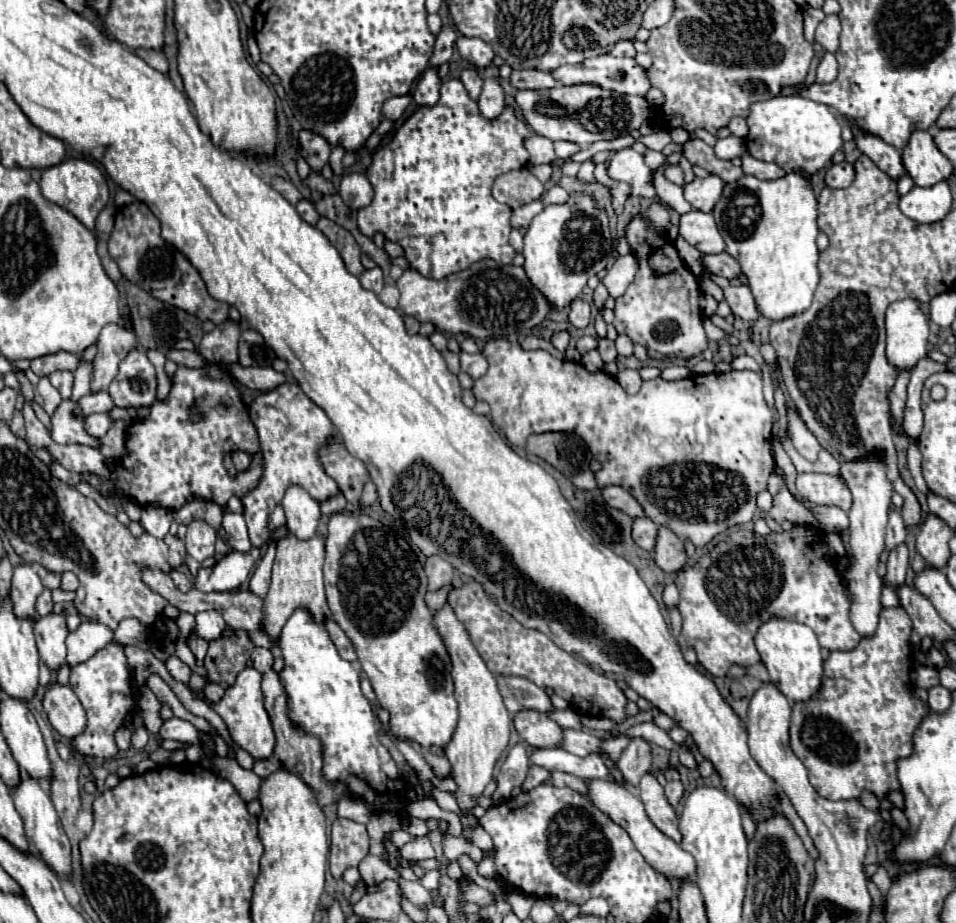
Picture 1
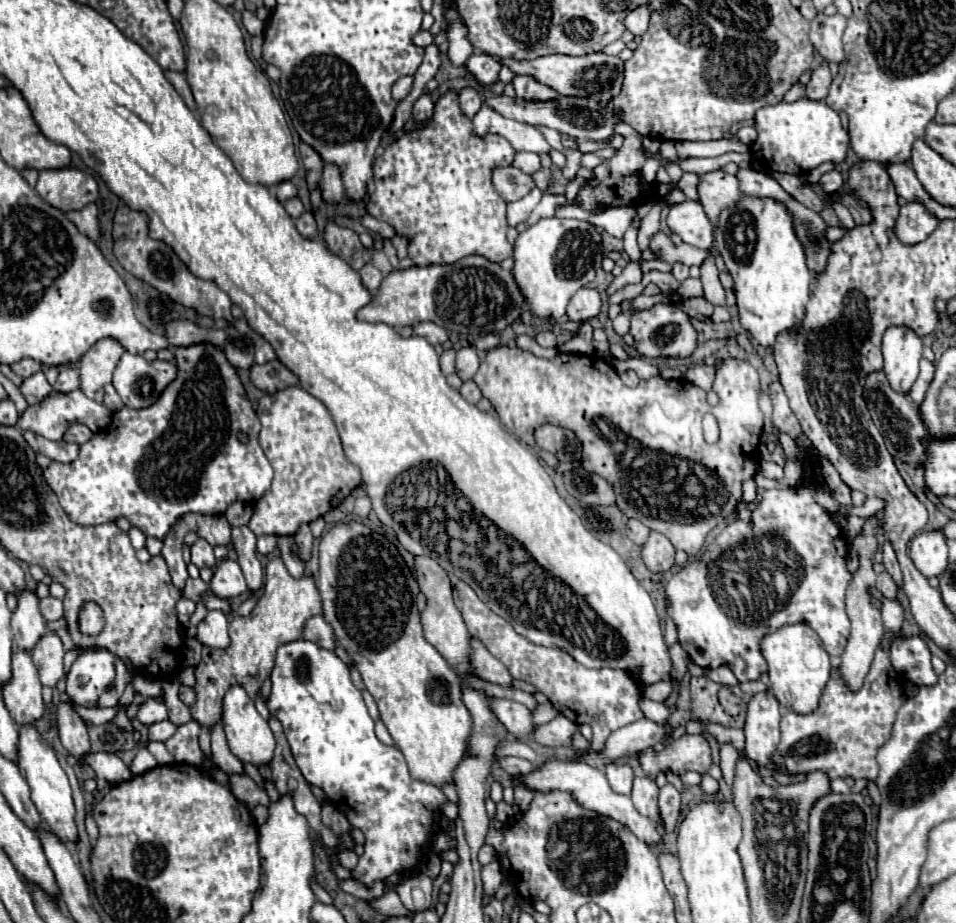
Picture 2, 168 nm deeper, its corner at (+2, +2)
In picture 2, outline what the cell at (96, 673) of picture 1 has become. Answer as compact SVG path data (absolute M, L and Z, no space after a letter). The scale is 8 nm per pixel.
M108 650L80 654L66 678L68 698L78 706L88 708L88 702L94 706L98 696L114 682L114 662L116 656Z

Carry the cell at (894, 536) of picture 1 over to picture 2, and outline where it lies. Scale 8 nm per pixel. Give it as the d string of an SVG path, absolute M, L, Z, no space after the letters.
M884 542L884 552L882 554L884 554L884 568L886 568L886 572L892 576L896 586L902 588L902 572L900 572L900 566L898 566L898 560L896 560L896 554L894 554L890 542Z

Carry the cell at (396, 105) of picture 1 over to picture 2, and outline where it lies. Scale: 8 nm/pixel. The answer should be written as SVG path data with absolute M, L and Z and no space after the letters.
M404 76L404 78L398 78L392 86L392 94L394 98L400 102L402 98L408 96L408 92L412 90L412 84L414 84L414 76Z

